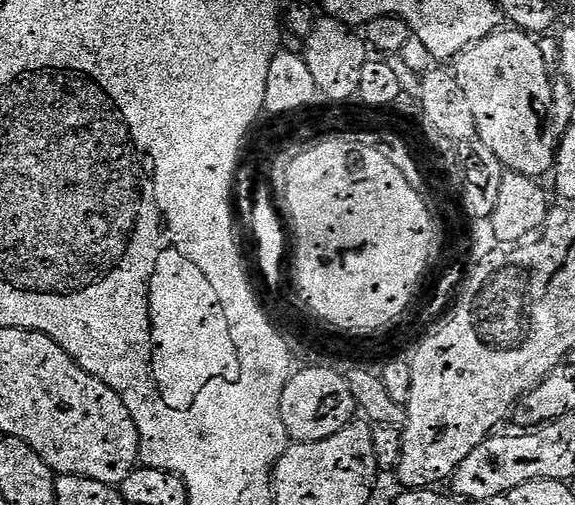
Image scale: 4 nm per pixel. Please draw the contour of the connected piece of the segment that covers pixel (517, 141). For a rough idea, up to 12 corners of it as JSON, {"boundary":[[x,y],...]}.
{"boundary":[[529,33],[454,61],[485,144],[509,172],[553,171],[552,84]]}

